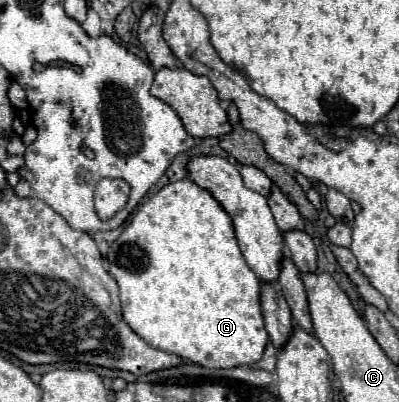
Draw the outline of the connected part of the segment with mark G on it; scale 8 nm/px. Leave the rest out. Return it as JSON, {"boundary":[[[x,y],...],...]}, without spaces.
{"boundary":[[[182,179],[182,181],[174,181],[164,185],[158,193],[154,193],[152,197],[148,197],[128,219],[122,235],[110,245],[108,255],[106,255],[106,269],[108,273],[116,279],[118,287],[120,287],[120,303],[122,303],[122,319],[128,323],[128,327],[140,335],[148,345],[174,353],[190,363],[208,367],[208,369],[220,369],[220,367],[238,367],[238,365],[252,365],[262,357],[262,351],[266,347],[268,341],[268,333],[264,329],[264,321],[262,321],[262,311],[260,311],[260,279],[256,277],[256,273],[246,265],[238,243],[236,243],[236,235],[234,235],[234,227],[230,217],[224,213],[224,209],[220,207],[220,203],[204,189],[200,189],[196,183],[192,183],[190,179]]]}

